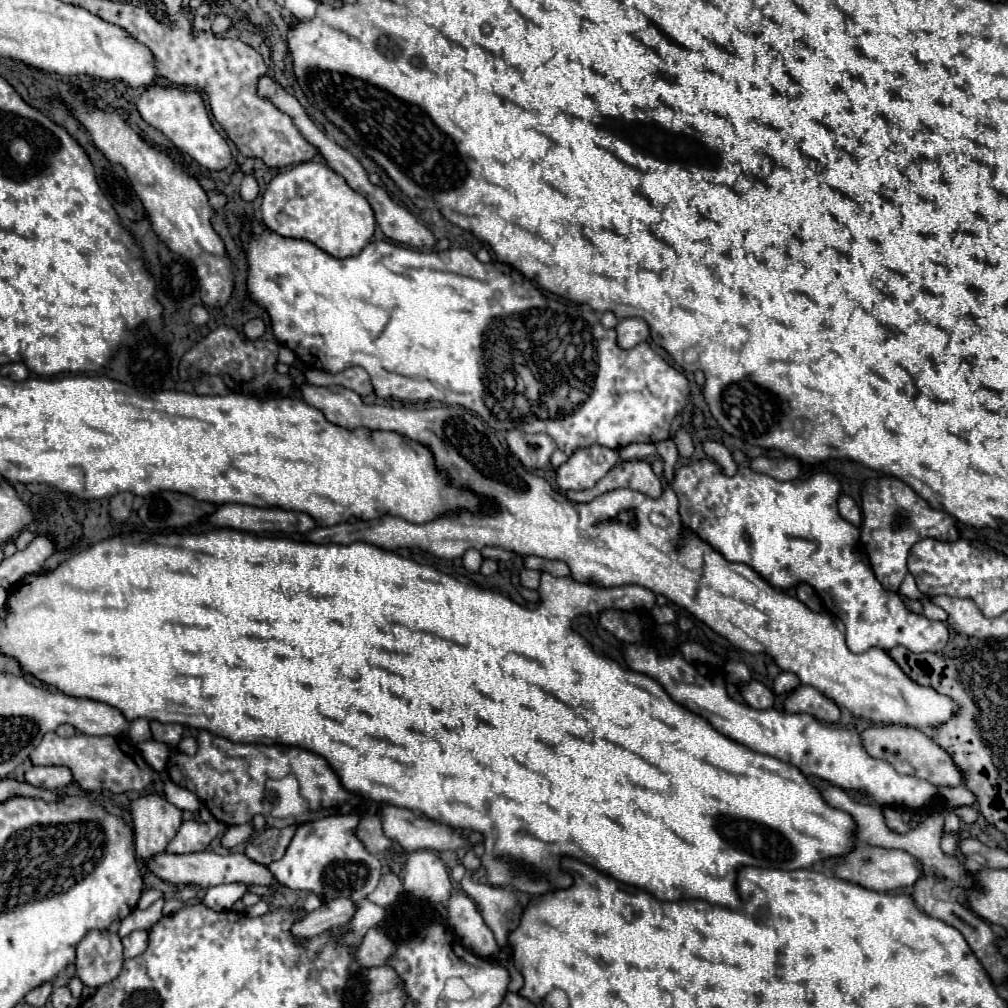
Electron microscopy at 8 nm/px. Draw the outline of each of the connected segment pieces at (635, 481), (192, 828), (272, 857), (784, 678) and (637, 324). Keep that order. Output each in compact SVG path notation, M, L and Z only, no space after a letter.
M633 460L633 462L621 462L617 464L605 478L601 478L593 488L585 492L561 492L567 500L585 504L591 502L593 498L617 490L617 488L633 488L639 492L645 492L649 498L659 498L663 494L663 484L661 480L653 474L651 466L643 460Z
M211 820L209 824L205 824L205 822L183 822L181 828L179 828L179 832L177 832L177 836L169 842L167 852L171 852L171 854L203 852L203 850L207 850L207 846L211 844L211 840L213 840L219 832L223 832L223 830L225 830L225 824L221 824L221 822L217 822L217 820Z
M285 826L285 828L265 828L263 832L259 832L255 838L251 838L245 846L245 854L259 862L259 864L265 864L269 866L271 862L279 860L291 838L295 834L295 826Z
M781 672L773 682L773 692L775 694L787 694L797 686L799 686L799 680L797 680L797 676L793 672Z
M623 318L615 330L621 348L633 348L649 338L649 326L643 318Z

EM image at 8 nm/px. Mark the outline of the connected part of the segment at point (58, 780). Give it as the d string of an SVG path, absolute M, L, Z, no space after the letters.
M31 766L31 770L25 772L25 780L37 788L65 788L71 780L73 774L67 766Z

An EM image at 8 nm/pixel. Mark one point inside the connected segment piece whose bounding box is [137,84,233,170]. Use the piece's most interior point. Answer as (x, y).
(181, 116)

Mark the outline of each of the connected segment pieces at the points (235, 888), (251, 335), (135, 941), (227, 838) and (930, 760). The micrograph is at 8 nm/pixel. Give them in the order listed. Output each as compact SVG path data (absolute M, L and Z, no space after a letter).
M219 884L207 890L203 896L203 904L211 910L231 910L231 906L245 894L245 884Z
M259 318L249 320L247 326L245 326L245 334L247 334L249 340L257 340L257 338L261 338L263 332L265 332L265 322L259 320Z
M135 930L123 940L123 956L125 958L135 958L147 948L147 932L145 930Z
M251 822L249 824L241 824L241 826L229 826L225 836L223 836L223 840L221 840L221 844L225 848L233 848L233 846L245 842L251 834L253 834L253 824Z
M873 726L869 730L861 732L865 740L865 748L871 756L877 756L881 760L889 760L897 768L897 772L913 772L913 776L921 776L923 780L929 780L937 786L961 786L963 784L963 772L955 766L953 758L927 734L923 734L917 728L909 726Z

